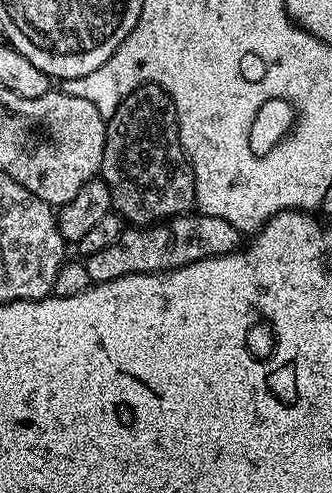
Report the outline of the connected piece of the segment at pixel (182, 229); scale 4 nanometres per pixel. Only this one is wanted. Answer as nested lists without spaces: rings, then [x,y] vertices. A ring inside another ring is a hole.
[[[182,214],[152,226],[129,226],[111,246],[91,254],[84,266],[93,282],[102,284],[127,274],[167,272],[185,264],[222,256],[234,251],[242,243],[242,233],[231,222],[204,214]],[[239,243],[239,244],[237,244]]]

